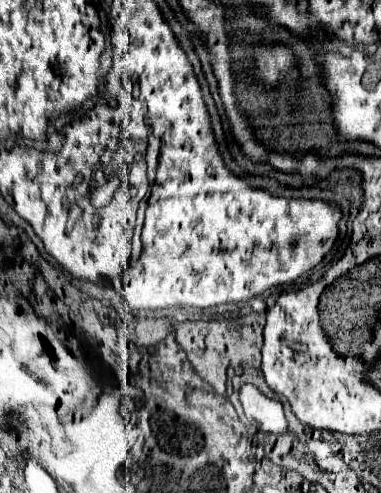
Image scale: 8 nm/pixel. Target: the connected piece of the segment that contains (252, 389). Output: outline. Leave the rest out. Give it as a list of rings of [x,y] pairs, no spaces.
[[[244,383],[240,387],[240,403],[252,425],[270,433],[286,433],[286,417],[282,403],[266,397],[256,385]]]

